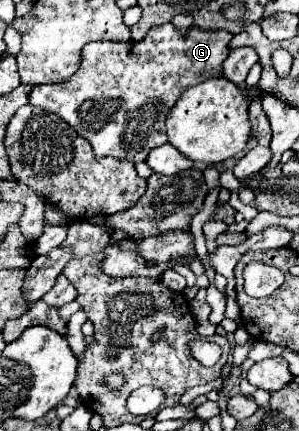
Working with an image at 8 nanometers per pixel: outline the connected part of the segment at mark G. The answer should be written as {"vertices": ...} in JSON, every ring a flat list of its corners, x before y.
{"vertices":[[163,24,159,28,151,28,151,32,141,42,91,42,83,50,83,62,73,76,63,82,35,86,29,96,29,102,61,116,67,124,71,124,81,138,91,142,97,158,113,156,119,160,127,158,133,164,145,162,147,154,153,148,167,142,165,118,167,112,175,106,175,102,181,98,181,94,187,88,201,84,203,80,221,76,221,64,229,56,231,38,233,34,225,30,203,32,195,26,189,30,187,36,181,36,173,24]]}

